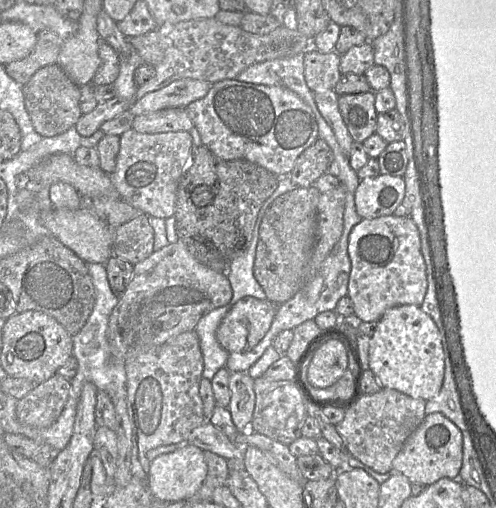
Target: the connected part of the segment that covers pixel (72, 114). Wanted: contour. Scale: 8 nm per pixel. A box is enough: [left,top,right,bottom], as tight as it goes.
[23,63,83,137]

